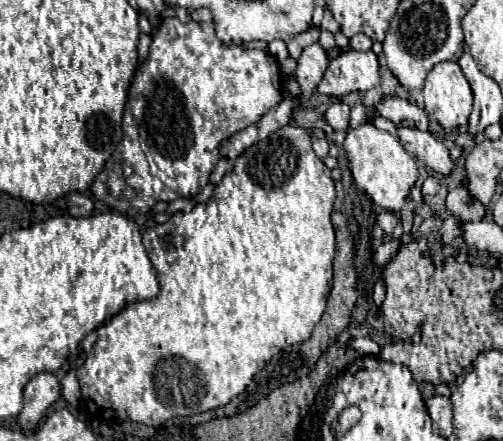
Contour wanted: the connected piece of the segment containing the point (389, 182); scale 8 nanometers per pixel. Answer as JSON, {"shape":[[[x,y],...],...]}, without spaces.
{"shape":[[[362,124],[346,132],[342,148],[350,162],[350,172],[354,176],[356,186],[364,190],[376,206],[388,212],[400,212],[410,188],[418,180],[418,164],[402,148],[400,140],[384,130],[378,130],[374,124]]]}

